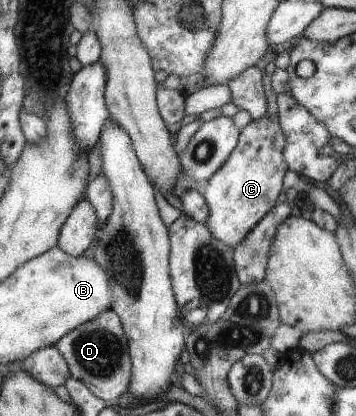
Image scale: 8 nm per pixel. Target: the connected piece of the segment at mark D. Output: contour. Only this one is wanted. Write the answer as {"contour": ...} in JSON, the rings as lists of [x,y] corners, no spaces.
{"contour":[[[114,310],[100,312],[95,318],[65,333],[54,345],[64,358],[70,377],[81,381],[98,399],[118,399],[127,391],[131,361],[127,339]]]}

